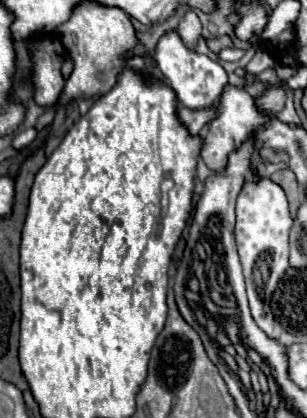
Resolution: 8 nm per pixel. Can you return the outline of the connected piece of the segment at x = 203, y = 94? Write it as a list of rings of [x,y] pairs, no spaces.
[[[169,33],[169,35],[159,39],[153,59],[155,59],[159,71],[163,73],[167,85],[175,91],[179,103],[193,109],[193,111],[211,107],[219,99],[219,93],[223,91],[223,85],[227,85],[227,73],[221,67],[221,63],[209,59],[207,55],[199,55],[195,51],[189,51],[181,43],[177,33]]]

